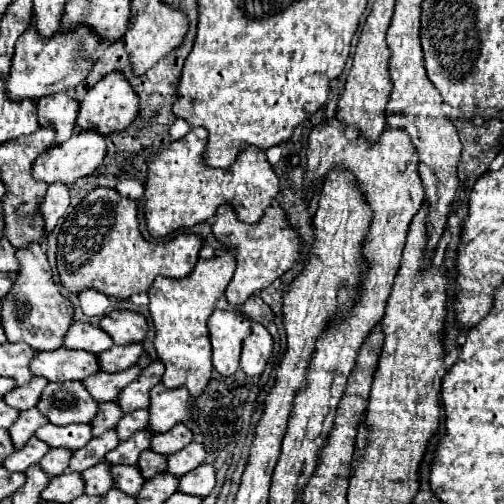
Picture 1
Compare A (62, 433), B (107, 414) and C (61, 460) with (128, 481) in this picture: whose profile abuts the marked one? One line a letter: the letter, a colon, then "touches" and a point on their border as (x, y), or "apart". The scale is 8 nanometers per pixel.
A: apart
B: apart
C: apart

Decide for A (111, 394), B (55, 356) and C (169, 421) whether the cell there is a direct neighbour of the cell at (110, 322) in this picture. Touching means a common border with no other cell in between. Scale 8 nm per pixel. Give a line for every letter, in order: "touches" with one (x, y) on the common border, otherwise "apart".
A: apart
B: apart
C: apart

